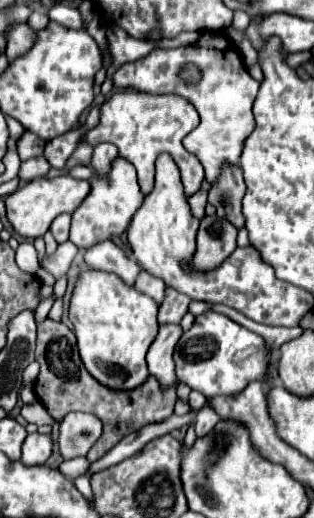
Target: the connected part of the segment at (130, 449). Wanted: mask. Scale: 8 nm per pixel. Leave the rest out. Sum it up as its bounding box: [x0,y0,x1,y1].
[90,411,196,473]

